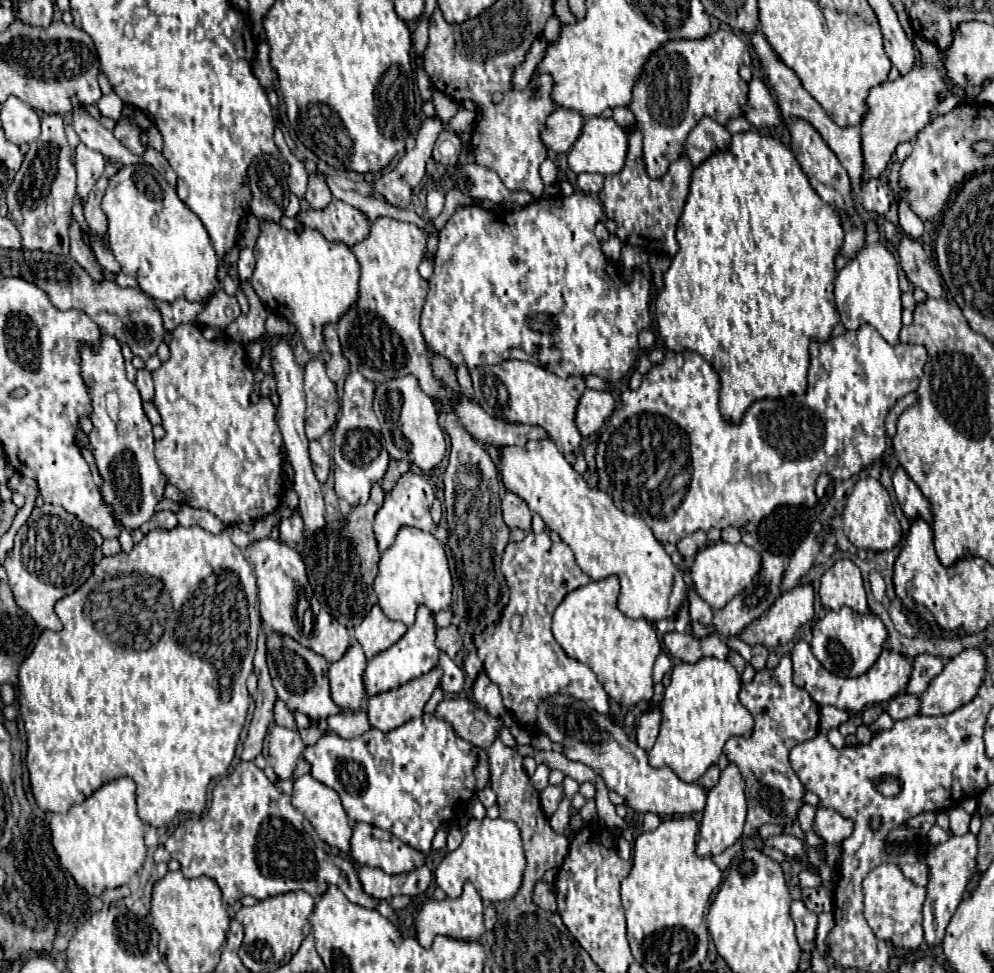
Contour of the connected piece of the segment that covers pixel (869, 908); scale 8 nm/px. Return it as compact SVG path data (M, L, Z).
M884 862L868 872L862 880L862 890L864 918L874 936L892 942L892 946L900 950L916 950L922 944L922 906L926 900L926 888L908 880L898 864Z

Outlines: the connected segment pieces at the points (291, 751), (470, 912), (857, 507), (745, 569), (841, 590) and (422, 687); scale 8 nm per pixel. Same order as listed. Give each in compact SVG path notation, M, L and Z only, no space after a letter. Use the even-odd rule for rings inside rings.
M274 726L268 734L268 750L270 750L270 766L274 768L280 780L292 780L298 760L302 758L304 744L298 732L288 728Z
M472 884L464 886L464 892L460 898L444 898L444 900L428 900L424 902L418 920L416 920L416 938L420 946L430 948L436 936L448 936L454 940L464 940L464 942L476 942L486 930L484 930L484 906L482 898L478 896L476 888Z
M870 476L856 482L852 494L846 500L842 522L844 522L844 530L848 534L848 540L856 548L862 548L862 550L886 552L886 550L892 550L902 538L902 528L894 514L894 506L890 502L888 490L878 480L874 480Z
M714 542L696 554L694 564L690 568L690 578L692 578L694 590L702 600L706 600L714 608L722 608L728 600L732 600L746 586L750 586L760 570L762 570L762 556L754 548L742 542L740 544Z
M838 560L822 576L820 600L830 610L840 610L844 604L854 612L868 614L868 600L862 574L852 560Z
M436 666L428 674L422 674L396 690L368 698L366 712L370 724L382 732L390 732L412 718L420 718L426 702L440 684L440 676L440 666Z

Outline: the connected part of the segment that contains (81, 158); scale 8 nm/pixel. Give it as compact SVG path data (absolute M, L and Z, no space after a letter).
M82 142L76 146L76 170L78 170L76 186L78 186L78 196L80 196L82 204L86 204L92 186L104 174L104 166L106 166L106 162L100 156L100 152L90 150Z

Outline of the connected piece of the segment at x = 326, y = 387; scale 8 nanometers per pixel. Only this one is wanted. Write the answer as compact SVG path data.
M310 360L304 370L306 392L306 436L318 440L334 422L338 412L338 394L334 382L326 376L326 368L320 360Z

